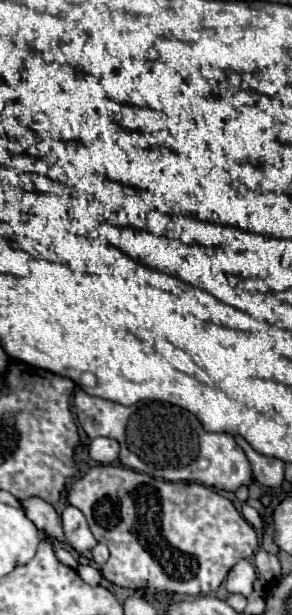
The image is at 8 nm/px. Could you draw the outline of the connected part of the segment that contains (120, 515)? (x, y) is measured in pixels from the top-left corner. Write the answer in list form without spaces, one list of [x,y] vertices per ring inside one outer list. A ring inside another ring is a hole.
[[[94,466],[68,492],[68,502],[82,510],[92,534],[110,550],[102,576],[122,588],[148,586],[176,594],[210,594],[216,590],[238,560],[250,560],[258,548],[254,528],[238,514],[232,502],[212,488],[196,482],[166,482],[124,466]]]

